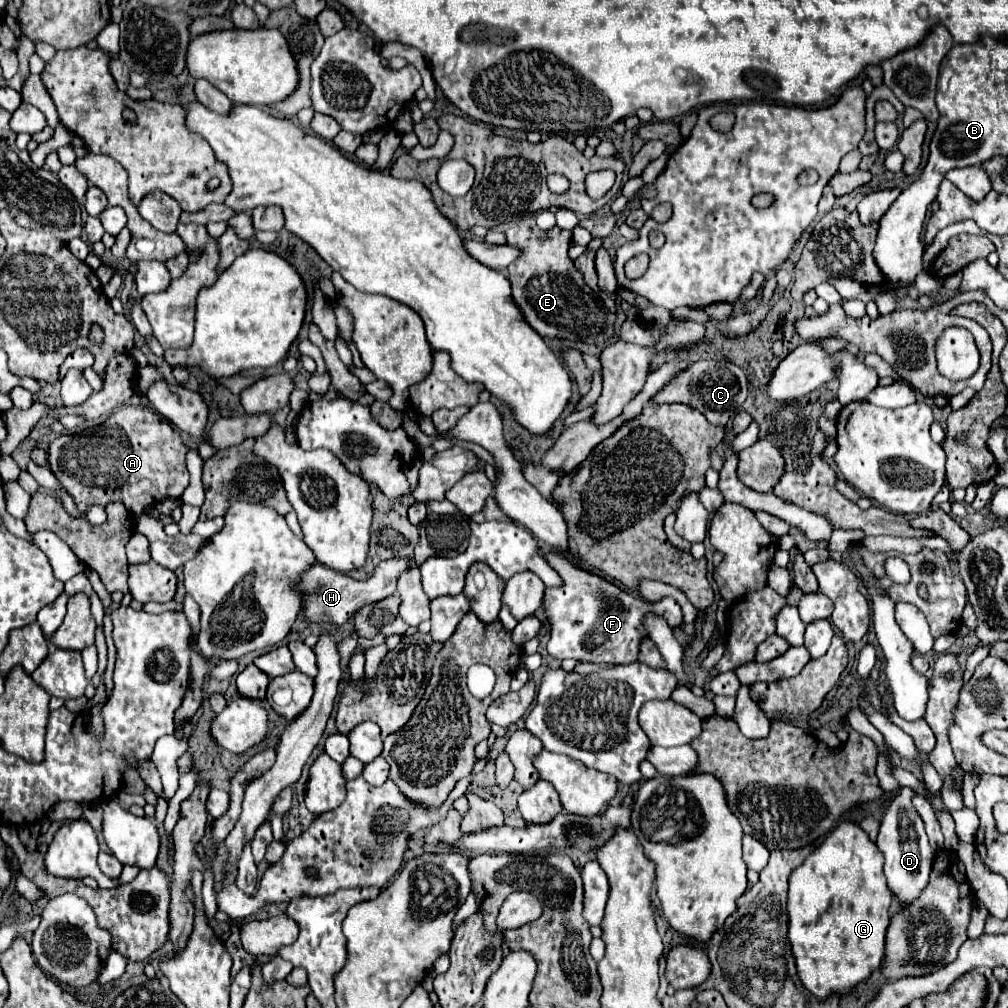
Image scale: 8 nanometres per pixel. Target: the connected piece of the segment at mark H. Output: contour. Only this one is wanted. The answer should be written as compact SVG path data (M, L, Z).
M388 559L382 561L374 575L368 581L356 581L348 575L330 571L322 565L312 565L308 567L298 581L298 591L304 597L304 619L310 623L328 623L328 625L342 625L346 623L360 607L376 603L380 599L386 599L394 595L396 591L396 581L402 571L408 569L408 559Z

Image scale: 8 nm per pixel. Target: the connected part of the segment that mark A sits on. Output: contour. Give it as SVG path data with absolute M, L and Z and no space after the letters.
M124 405L102 425L58 437L50 445L48 465L72 495L82 517L90 505L106 507L114 499L126 503L130 513L142 515L144 509L154 507L168 495L182 497L190 477L184 455L186 445L180 433L160 413L144 405Z

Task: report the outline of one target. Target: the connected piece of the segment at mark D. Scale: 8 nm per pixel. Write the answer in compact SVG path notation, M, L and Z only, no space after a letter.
M900 789L898 791L898 795L888 805L888 809L882 817L880 833L876 839L878 849L884 853L884 859L886 859L886 863L884 863L886 883L890 887L894 899L898 901L898 907L908 907L920 897L920 893L928 885L928 877L930 877L932 863L936 857L932 847L928 845L924 823L918 817L918 813L914 811L912 795L914 795L912 789Z

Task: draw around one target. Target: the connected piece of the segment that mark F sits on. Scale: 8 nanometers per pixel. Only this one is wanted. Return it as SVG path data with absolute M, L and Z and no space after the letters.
M556 549L544 553L544 559L562 577L560 587L546 587L544 591L544 611L550 621L550 641L546 649L554 659L564 661L572 657L576 661L588 663L628 665L638 661L640 641L648 637L648 629L644 627L644 615L654 613L666 619L670 629L676 629L684 623L680 605L670 597L664 597L658 603L648 603L646 599L620 589L612 581L606 581L604 577L574 565L566 555L558 553Z

